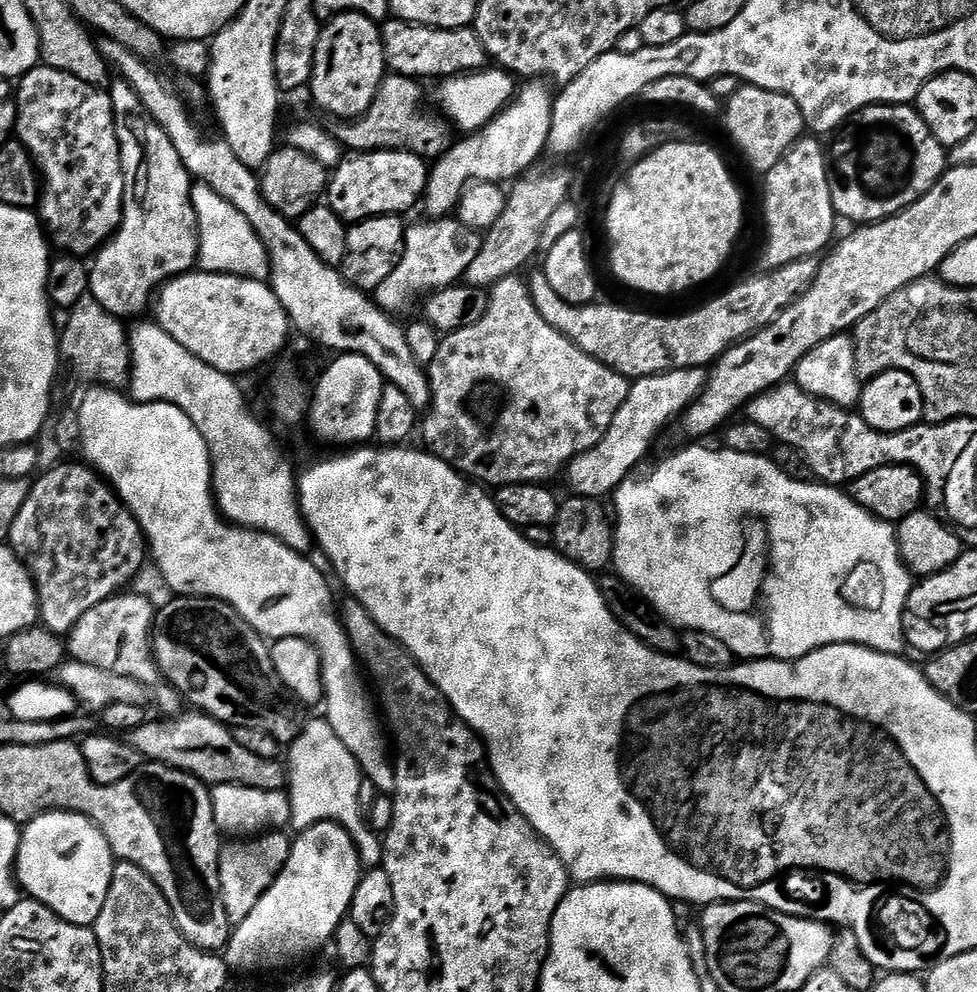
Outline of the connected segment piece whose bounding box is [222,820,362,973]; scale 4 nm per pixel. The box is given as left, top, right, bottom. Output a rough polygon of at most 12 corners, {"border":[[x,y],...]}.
{"border":[[333,820],[303,829],[222,959],[260,972],[316,952],[362,875]]}

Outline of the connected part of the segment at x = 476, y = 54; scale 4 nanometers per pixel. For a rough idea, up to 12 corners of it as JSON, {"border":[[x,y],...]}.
{"border":[[380,24],[387,71],[421,82],[490,64],[472,26]]}

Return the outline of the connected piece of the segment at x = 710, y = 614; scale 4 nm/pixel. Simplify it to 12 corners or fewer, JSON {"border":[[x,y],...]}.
{"border":[[768,456],[614,493],[615,575],[733,657],[903,653],[895,527]]}

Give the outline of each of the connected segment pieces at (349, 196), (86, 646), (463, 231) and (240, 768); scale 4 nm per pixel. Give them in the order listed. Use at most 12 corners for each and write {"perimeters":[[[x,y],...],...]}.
{"perimeters":[[[413,152],[341,159],[327,207],[349,225],[421,203],[429,165]],[[132,591],[66,637],[71,659],[153,686],[156,608]],[[455,218],[405,231],[395,270],[375,290],[389,314],[419,292],[451,288],[481,233]],[[199,710],[126,739],[145,761],[209,786],[281,791],[280,760],[238,746],[232,728]]]}

